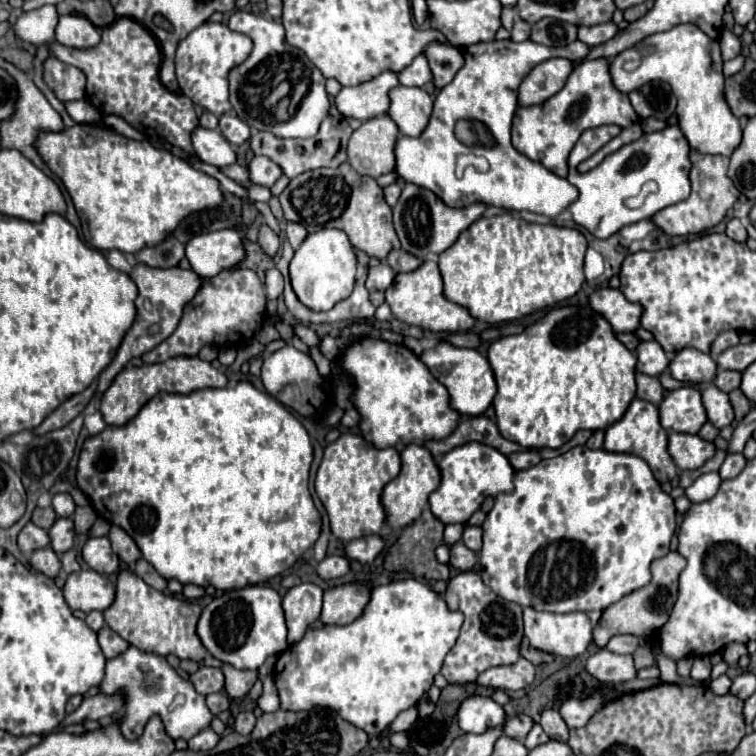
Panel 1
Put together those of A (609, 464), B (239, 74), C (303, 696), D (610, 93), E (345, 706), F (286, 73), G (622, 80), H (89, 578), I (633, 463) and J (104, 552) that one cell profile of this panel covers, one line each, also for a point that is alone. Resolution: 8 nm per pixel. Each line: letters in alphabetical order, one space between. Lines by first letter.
A I
B F
C E
D
G
H
J

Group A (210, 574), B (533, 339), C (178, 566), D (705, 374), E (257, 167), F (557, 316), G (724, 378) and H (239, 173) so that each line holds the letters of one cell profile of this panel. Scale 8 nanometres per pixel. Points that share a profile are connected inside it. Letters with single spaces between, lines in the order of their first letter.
A C
B F
D
E
G
H

